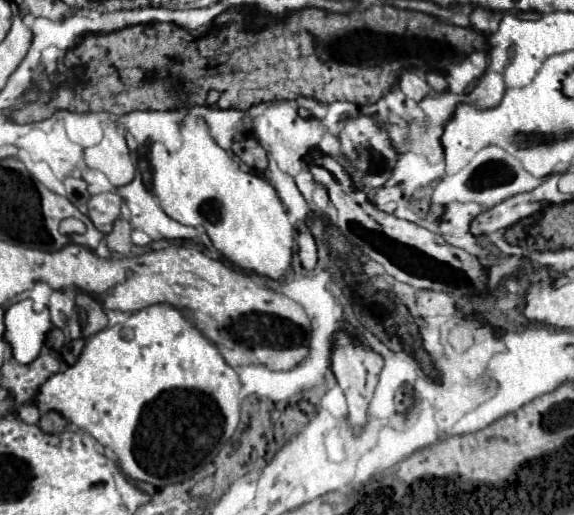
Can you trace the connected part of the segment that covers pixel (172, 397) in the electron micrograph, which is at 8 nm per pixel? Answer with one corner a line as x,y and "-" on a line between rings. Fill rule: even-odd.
159,303
135,311
125,323
105,327
89,337
79,361
45,381
37,395
37,407
41,413
51,409
63,413
79,429
91,433
103,447
113,449
131,479
165,487
193,477
233,437
239,425
239,391
241,379
237,369
193,325
189,313

